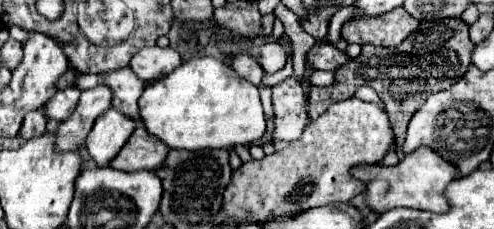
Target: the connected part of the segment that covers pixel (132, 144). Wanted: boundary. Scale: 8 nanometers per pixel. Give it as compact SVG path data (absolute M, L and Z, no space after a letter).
M138 124L130 140L110 162L110 168L122 170L122 172L154 170L158 168L158 164L162 164L162 160L166 158L166 152L168 152L168 146L164 146L160 140L150 136L146 128Z

